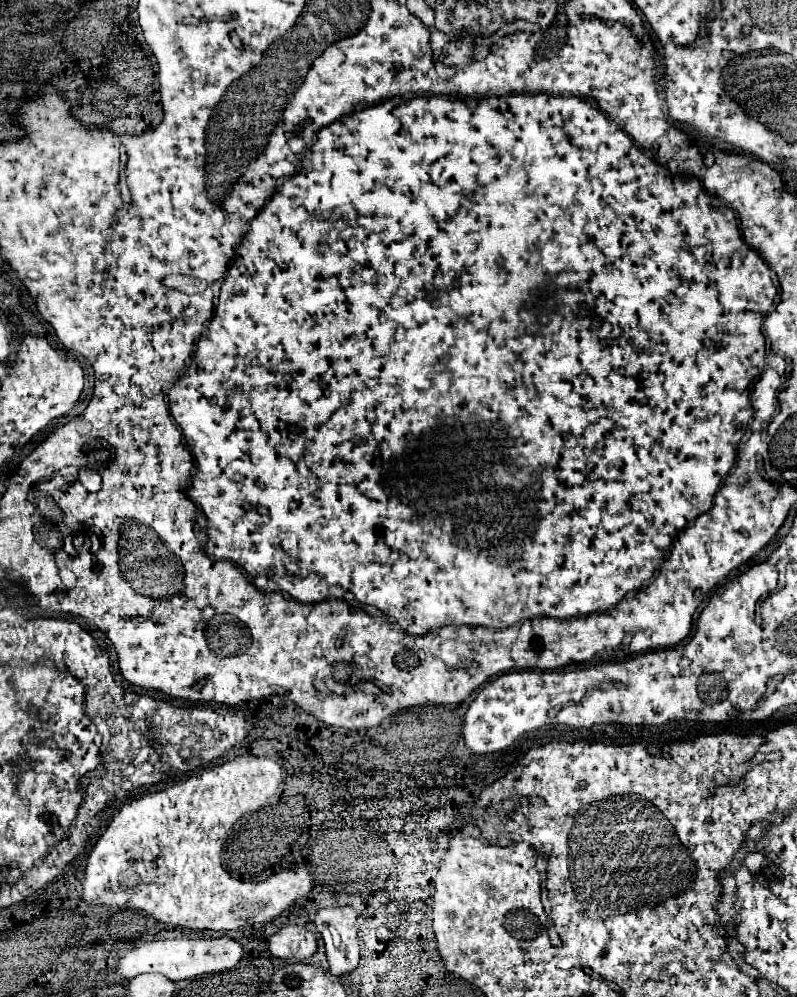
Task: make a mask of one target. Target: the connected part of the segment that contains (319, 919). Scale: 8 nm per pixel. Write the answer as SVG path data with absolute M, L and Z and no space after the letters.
M350 905L324 907L316 913L316 929L324 939L326 957L332 975L344 975L358 965L358 937L356 937L356 911Z

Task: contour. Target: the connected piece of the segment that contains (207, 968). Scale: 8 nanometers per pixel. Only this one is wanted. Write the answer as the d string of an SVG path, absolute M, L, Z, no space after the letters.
M230 937L218 939L172 939L172 941L154 941L132 949L116 961L114 971L120 979L132 979L142 973L160 973L170 981L192 979L204 973L218 973L222 969L234 967L242 957L242 945Z

